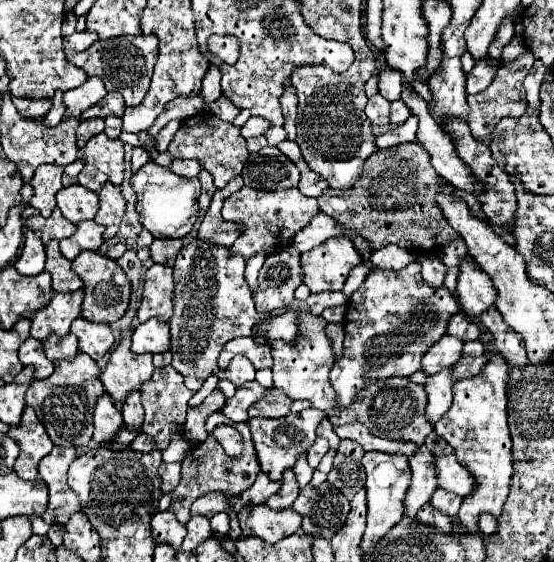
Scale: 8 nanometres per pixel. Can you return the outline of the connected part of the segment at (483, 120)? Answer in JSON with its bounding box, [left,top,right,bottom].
[467,51,533,139]

